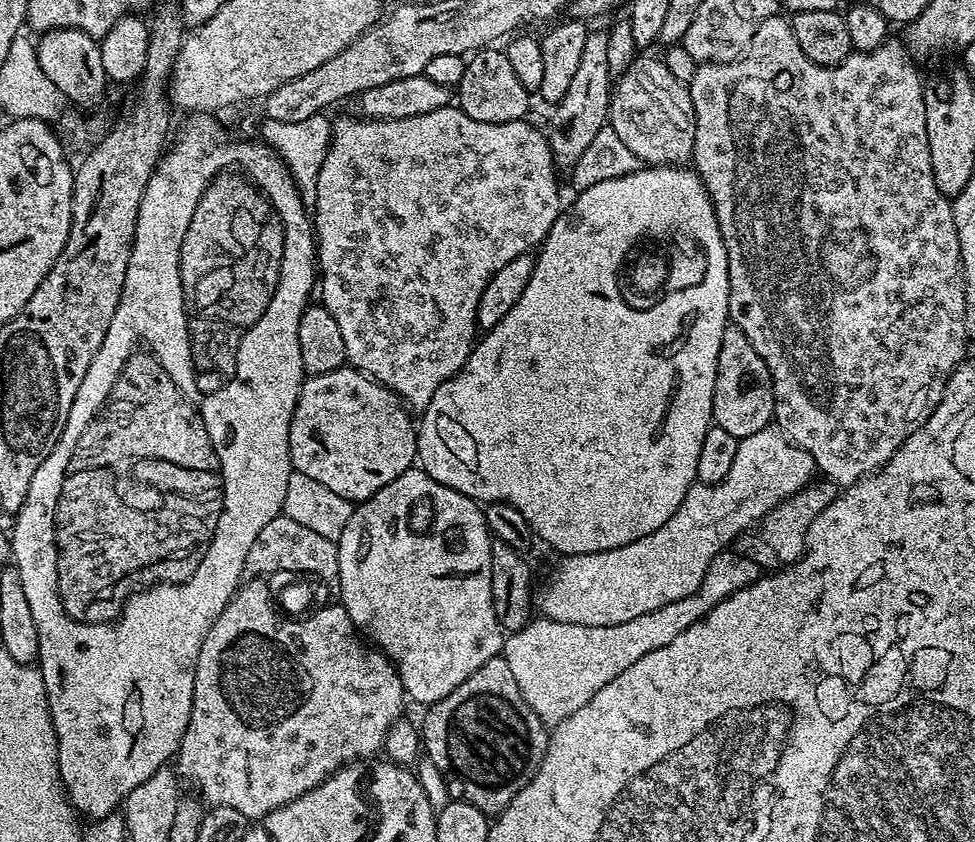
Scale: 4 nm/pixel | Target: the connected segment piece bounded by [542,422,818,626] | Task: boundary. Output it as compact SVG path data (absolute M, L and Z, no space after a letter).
M771 422L756 434L740 440L738 454L734 454L734 466L730 466L730 474L726 474L722 482L692 484L670 522L662 522L654 534L646 534L646 538L638 538L614 550L564 556L544 588L543 615L550 620L578 626L618 626L630 622L630 618L639 618L641 614L650 614L670 602L678 602L678 598L686 598L686 594L694 594L706 578L710 562L727 549L724 548L727 544L729 547L739 536L755 529L768 512L811 485L812 475L817 475L817 472L812 455L794 444L779 426Z

